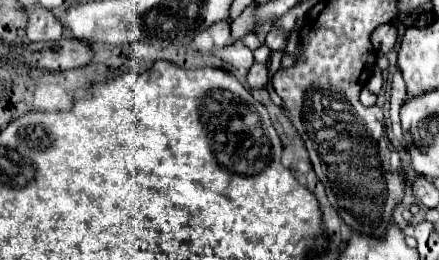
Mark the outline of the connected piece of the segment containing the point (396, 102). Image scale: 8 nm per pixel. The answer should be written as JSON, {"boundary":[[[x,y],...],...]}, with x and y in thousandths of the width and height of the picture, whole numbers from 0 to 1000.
{"boundary":[[[902,277],[893,308],[893,346],[888,346],[888,462],[893,462],[893,500],[907,546],[923,558],[916,485],[911,485],[911,415],[925,385],[925,331],[916,315],[916,285]]]}

